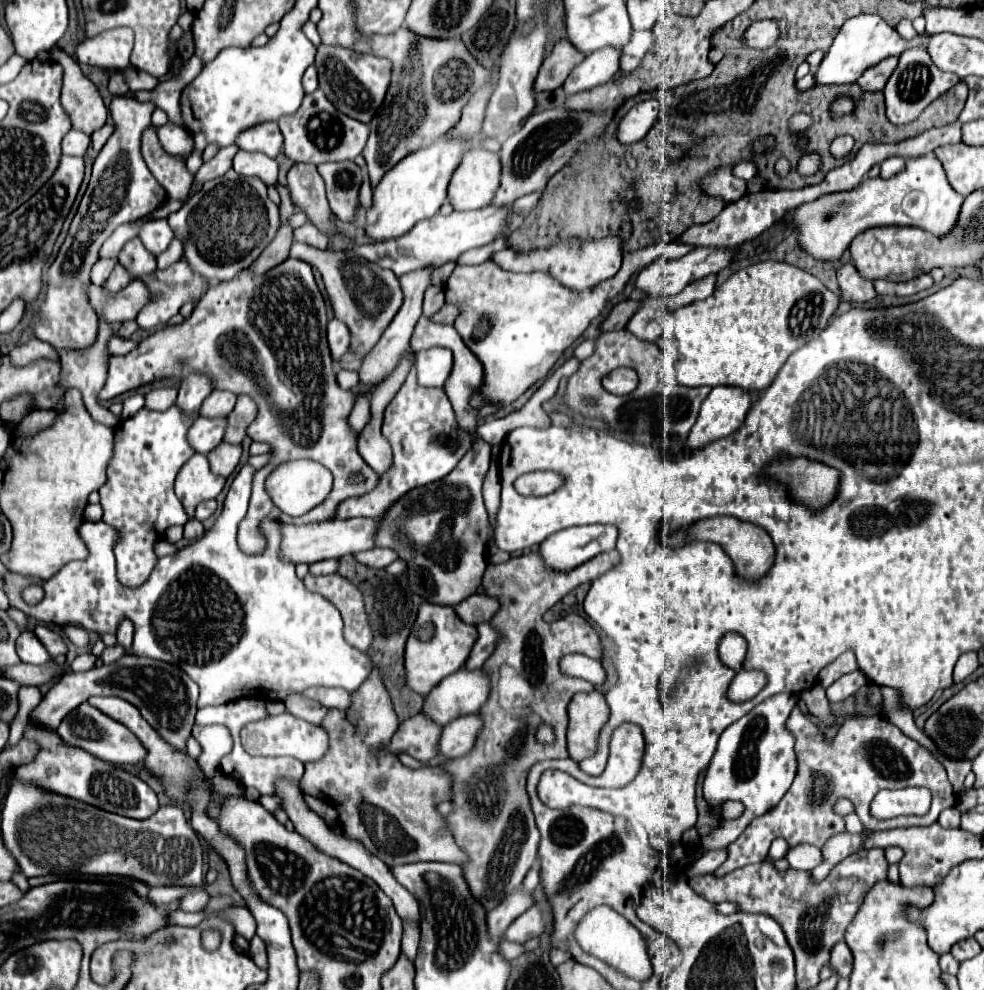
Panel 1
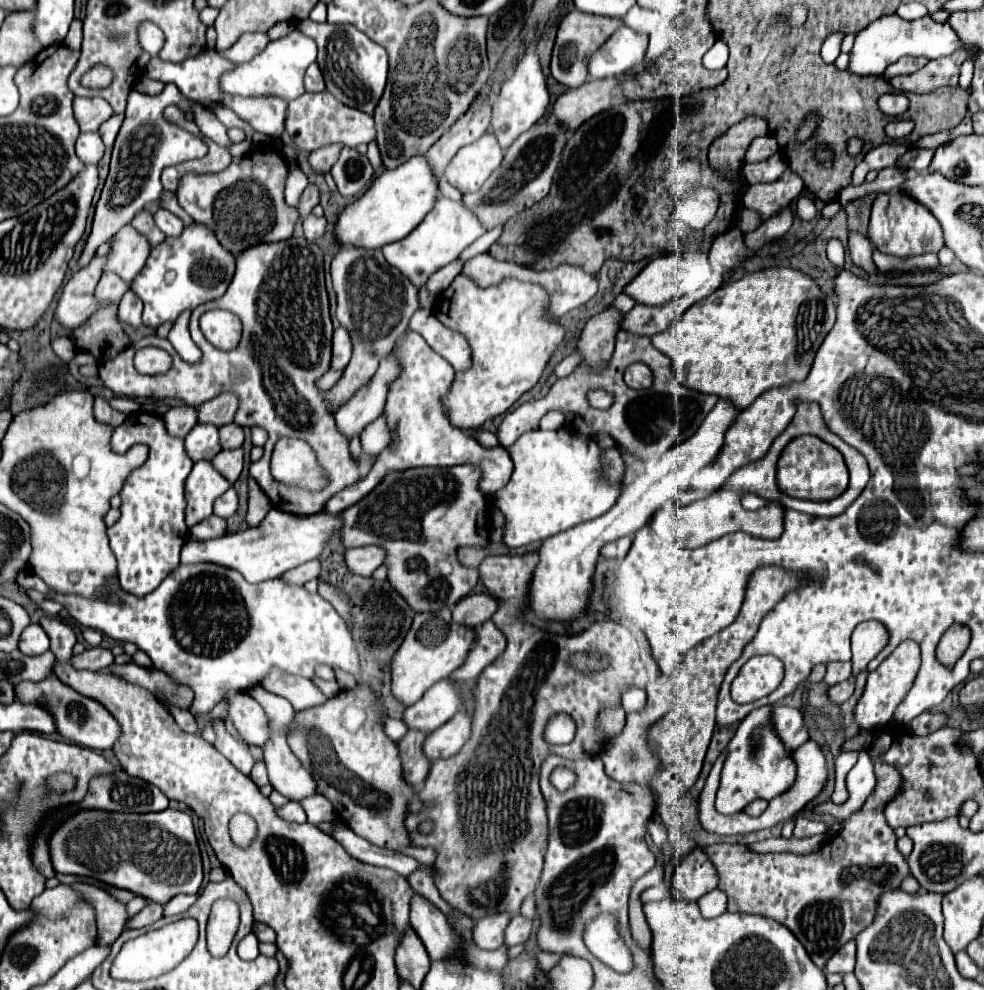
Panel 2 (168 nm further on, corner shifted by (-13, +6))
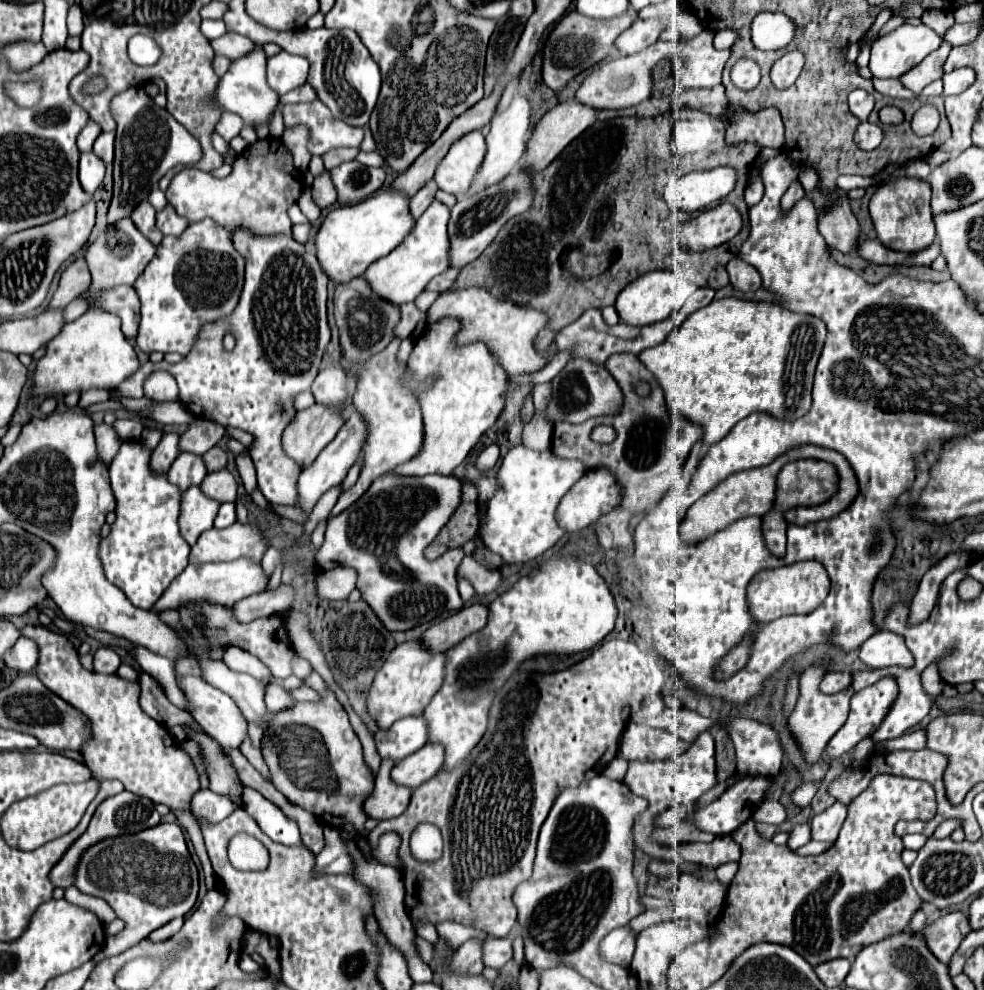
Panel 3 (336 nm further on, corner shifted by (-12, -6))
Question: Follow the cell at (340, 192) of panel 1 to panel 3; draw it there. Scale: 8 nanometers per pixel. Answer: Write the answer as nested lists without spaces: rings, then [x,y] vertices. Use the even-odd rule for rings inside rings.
[[[356,160],[344,162],[330,170],[334,188],[338,192],[338,204],[358,204],[374,194],[384,184],[382,168],[368,168]]]

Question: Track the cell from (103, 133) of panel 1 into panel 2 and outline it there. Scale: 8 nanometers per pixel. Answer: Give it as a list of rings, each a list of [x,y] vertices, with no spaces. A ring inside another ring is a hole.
[[[113,114],[107,122],[101,124],[99,134],[101,134],[101,138],[103,138],[103,142],[105,142],[107,148],[113,146],[115,136],[117,136],[117,132],[119,132],[119,128],[121,128],[121,122],[123,122],[123,114]]]

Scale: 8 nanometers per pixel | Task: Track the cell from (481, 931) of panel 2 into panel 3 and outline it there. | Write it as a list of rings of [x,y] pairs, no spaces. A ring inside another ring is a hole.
[[[472,938],[470,942],[462,944],[458,948],[458,952],[454,954],[450,966],[454,970],[458,970],[460,974],[464,974],[464,972],[468,972],[468,974],[480,974],[484,970],[482,946],[484,946],[484,940],[480,940],[480,938]]]

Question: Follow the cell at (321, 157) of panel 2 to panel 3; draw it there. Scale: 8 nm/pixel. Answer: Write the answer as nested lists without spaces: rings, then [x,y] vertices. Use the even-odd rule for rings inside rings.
[[[334,148],[334,150],[330,150],[330,152],[326,152],[326,154],[322,156],[324,168],[326,168],[326,170],[332,170],[332,168],[336,168],[338,164],[342,164],[344,160],[354,160],[358,152],[360,152],[358,148]]]

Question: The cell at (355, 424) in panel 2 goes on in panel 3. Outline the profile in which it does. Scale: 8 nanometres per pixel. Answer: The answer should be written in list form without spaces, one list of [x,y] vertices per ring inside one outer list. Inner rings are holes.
[[[356,410],[350,414],[350,418],[346,420],[346,424],[342,426],[342,430],[336,434],[336,438],[318,454],[318,458],[312,462],[312,466],[304,468],[300,478],[298,478],[298,506],[304,512],[310,512],[314,508],[314,504],[318,502],[318,498],[332,486],[342,484],[342,480],[346,478],[346,472],[350,470],[350,466],[358,460],[362,446],[366,442],[366,418],[362,418]]]

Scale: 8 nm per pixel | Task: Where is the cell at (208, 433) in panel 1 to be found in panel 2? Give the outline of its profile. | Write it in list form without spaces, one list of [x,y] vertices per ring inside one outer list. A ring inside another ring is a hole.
[[[197,424],[185,436],[185,452],[193,462],[213,460],[219,452],[219,428],[211,424]]]

